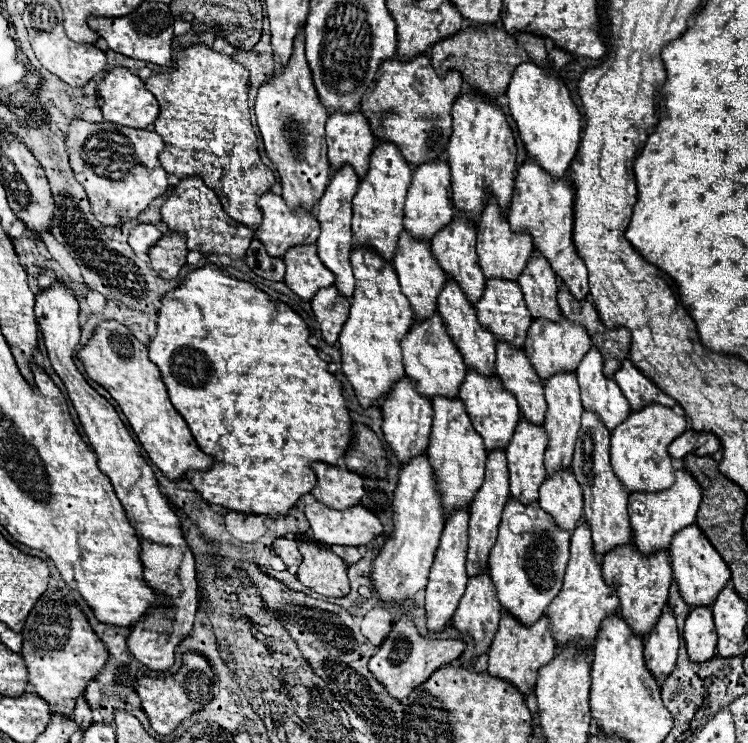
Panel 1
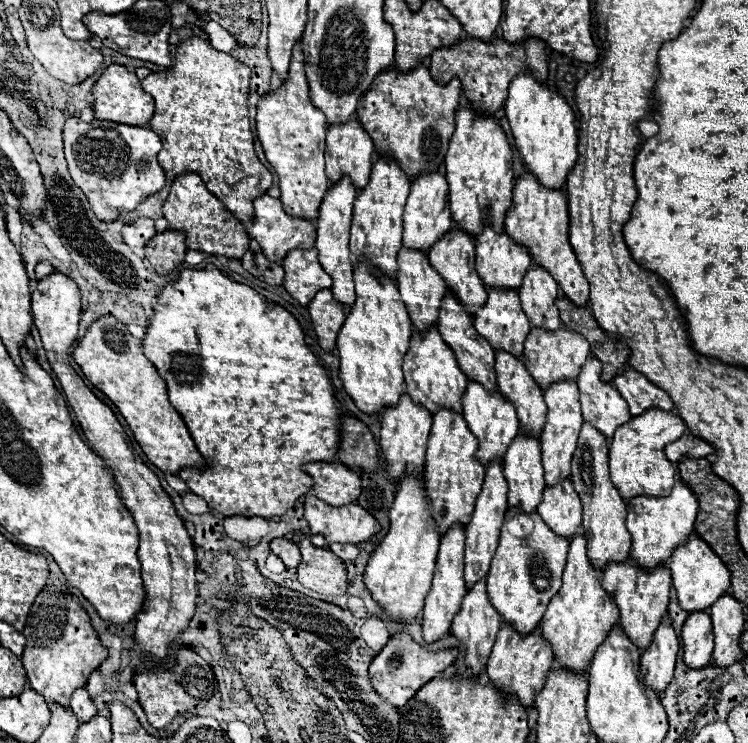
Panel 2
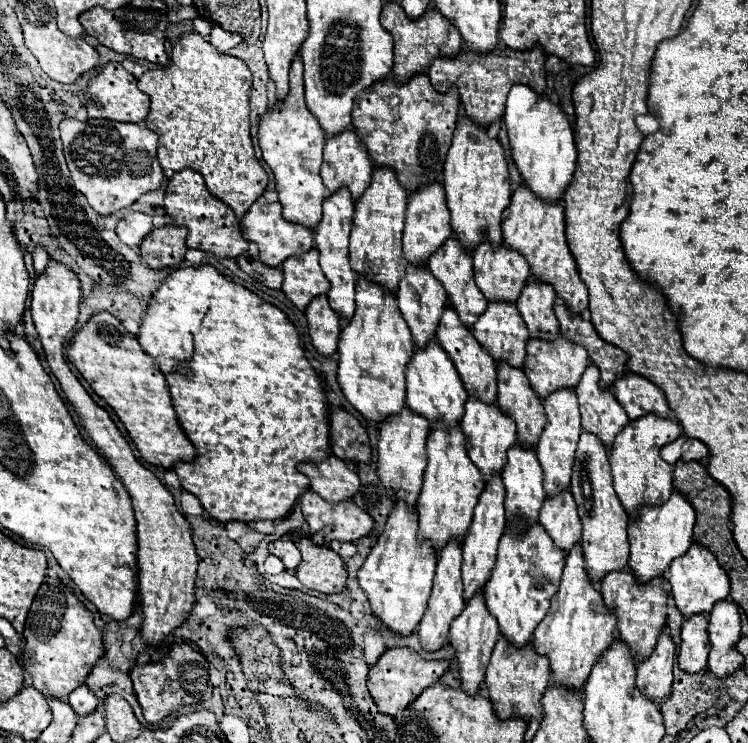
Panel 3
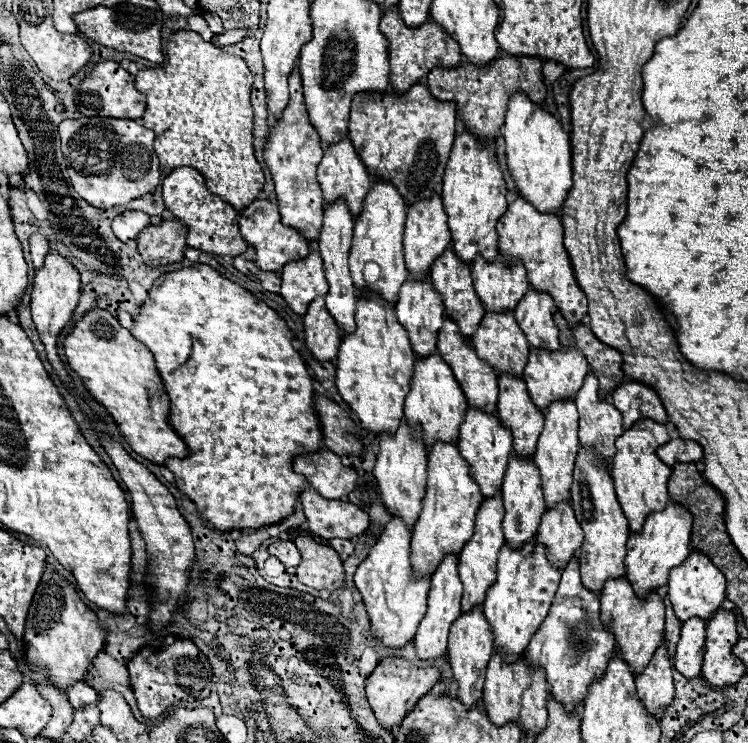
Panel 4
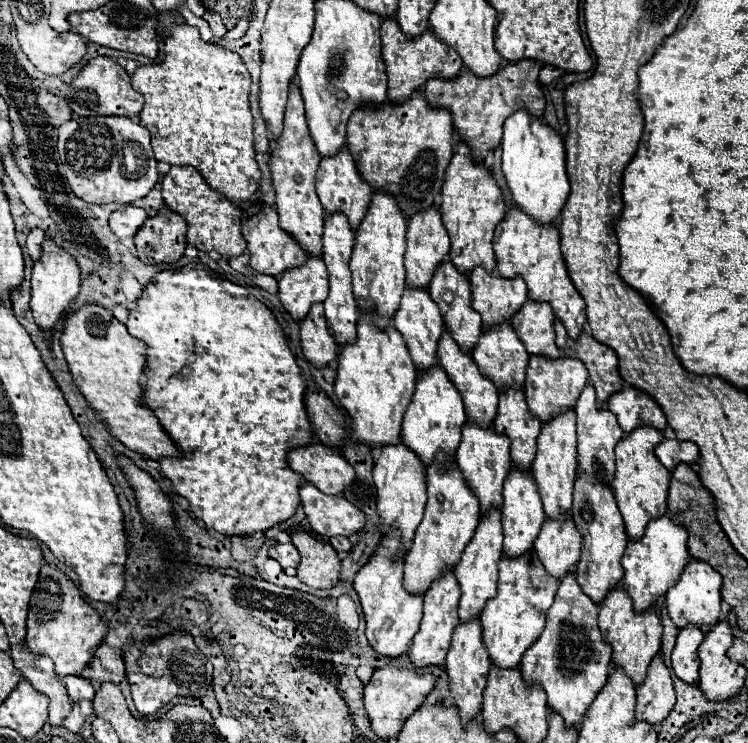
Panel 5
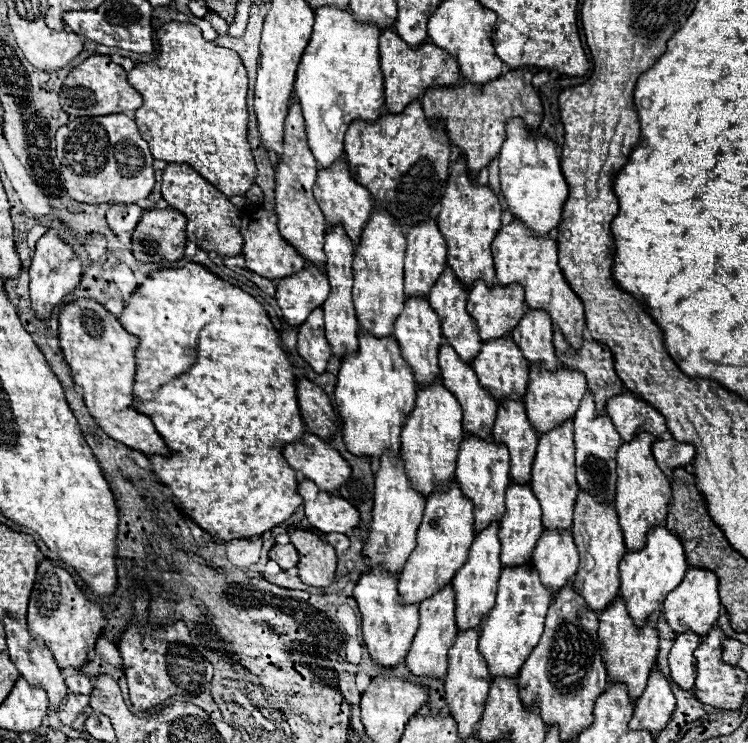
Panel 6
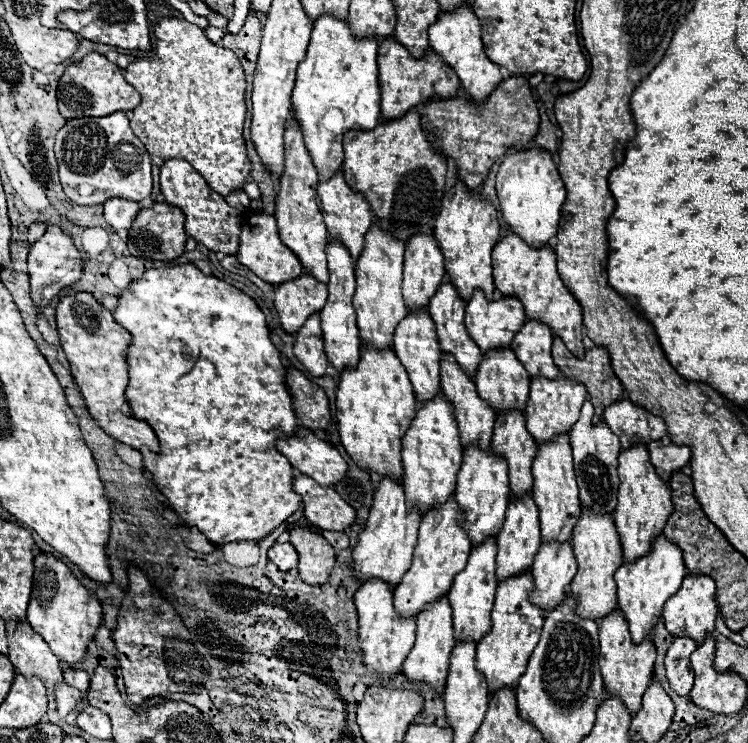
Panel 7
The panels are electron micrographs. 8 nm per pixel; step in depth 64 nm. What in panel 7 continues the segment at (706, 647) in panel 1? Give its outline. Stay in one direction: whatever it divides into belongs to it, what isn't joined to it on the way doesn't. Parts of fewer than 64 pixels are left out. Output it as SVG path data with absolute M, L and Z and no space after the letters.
M676 638L666 652L666 660L664 660L666 678L668 678L670 688L678 696L688 696L688 692L692 690L694 674L690 668L690 654L696 648L698 646L690 638Z

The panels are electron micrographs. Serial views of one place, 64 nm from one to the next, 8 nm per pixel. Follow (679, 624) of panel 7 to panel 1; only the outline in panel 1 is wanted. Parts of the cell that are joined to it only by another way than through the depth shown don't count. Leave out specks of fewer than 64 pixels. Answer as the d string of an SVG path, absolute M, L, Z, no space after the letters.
M696 524L684 528L682 532L678 532L674 536L674 540L670 544L670 564L674 570L674 582L680 590L680 596L692 608L710 606L716 600L716 596L720 594L720 590L724 586L728 586L728 580L730 580L730 570L728 570L726 562L712 548L708 538L700 532L700 528Z

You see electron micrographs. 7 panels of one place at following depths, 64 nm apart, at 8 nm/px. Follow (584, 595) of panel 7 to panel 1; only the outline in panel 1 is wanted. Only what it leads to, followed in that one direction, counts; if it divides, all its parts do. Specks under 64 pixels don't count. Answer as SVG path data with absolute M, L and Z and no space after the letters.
M592 412L582 414L582 428L578 434L572 472L582 486L584 494L584 522L592 528L592 546L594 552L606 556L614 548L628 544L632 540L632 530L628 526L628 492L622 488L620 480L614 476L610 466L610 432L600 424L600 418Z

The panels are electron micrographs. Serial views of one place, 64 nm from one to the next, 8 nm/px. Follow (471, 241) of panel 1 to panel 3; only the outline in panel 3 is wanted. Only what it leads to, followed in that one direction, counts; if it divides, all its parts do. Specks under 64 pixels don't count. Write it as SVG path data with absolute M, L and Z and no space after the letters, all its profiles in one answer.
M456 236L448 238L448 242L444 242L444 246L430 256L428 260L428 268L434 274L434 278L444 286L446 296L448 296L448 306L452 310L456 310L460 322L466 328L472 328L476 324L476 320L480 318L480 314L486 310L488 300L482 296L482 292L476 288L474 282L474 272L472 272L472 254L466 254L464 248L460 246L460 242L456 240Z

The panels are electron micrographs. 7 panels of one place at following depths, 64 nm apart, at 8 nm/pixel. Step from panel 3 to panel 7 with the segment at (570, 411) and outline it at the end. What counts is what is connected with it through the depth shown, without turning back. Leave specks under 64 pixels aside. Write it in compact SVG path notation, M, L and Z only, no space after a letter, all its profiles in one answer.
M558 436L556 440L542 444L534 464L534 486L532 486L532 498L540 512L540 532L542 542L570 542L572 530L580 516L580 500L578 500L578 484L574 478L574 464L572 464L572 448L570 448L570 436Z

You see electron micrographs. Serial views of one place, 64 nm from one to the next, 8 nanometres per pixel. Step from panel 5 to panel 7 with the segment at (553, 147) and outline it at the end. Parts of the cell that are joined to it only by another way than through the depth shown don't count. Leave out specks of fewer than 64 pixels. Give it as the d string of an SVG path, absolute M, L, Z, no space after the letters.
M526 148L518 152L508 152L502 158L496 176L496 194L500 212L514 234L518 234L532 248L542 248L550 244L560 226L560 206L564 204L566 190L552 162L552 156L546 154L546 150Z

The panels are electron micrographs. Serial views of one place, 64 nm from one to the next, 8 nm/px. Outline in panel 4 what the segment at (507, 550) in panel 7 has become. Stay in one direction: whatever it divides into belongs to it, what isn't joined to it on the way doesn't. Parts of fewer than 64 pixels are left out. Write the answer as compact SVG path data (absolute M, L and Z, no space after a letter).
M514 454L510 456L508 470L506 470L504 482L502 482L502 500L504 500L504 508L506 508L504 522L502 522L506 542L512 548L514 546L520 548L520 546L528 544L528 540L532 540L536 536L538 526L540 526L540 518L542 518L544 510L546 510L542 488L540 488L540 474L538 474L532 460L516 458Z

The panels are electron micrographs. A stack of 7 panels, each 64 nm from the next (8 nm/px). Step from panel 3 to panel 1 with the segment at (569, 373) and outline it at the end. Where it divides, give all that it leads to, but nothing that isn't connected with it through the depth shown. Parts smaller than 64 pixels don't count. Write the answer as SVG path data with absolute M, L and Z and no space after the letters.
M562 318L556 324L544 322L544 320L534 320L528 330L526 342L524 342L524 352L528 354L528 360L534 366L536 374L540 376L542 382L546 382L550 376L554 376L558 372L574 372L590 348L592 348L592 342L588 340L586 330L578 324L568 322L566 318Z

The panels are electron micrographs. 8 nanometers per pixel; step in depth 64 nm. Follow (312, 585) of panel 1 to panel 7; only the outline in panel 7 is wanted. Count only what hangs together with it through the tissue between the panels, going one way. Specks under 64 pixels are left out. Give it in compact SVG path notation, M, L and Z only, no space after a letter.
M302 528L290 530L290 544L298 550L300 556L300 578L306 584L324 584L336 562L332 546L320 534Z

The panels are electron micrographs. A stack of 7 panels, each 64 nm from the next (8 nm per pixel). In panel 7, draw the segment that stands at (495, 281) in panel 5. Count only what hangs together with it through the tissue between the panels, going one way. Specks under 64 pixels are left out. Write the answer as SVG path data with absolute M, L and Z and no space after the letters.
M480 292L466 304L466 330L482 354L502 346L508 348L524 322L526 314L516 298L502 296L488 302Z

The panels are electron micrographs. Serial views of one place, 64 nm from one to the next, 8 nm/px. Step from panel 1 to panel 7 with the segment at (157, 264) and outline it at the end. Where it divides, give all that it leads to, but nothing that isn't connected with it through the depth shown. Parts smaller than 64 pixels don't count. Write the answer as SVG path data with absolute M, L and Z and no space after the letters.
M156 202L152 208L140 208L128 230L128 250L132 256L144 260L174 260L184 254L186 240L188 236L184 232L184 214L180 208L168 202Z

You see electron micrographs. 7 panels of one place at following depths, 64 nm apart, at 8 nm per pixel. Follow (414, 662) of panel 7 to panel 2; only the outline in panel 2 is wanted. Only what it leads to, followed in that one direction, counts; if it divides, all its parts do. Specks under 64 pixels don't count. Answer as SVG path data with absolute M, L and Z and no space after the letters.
M454 526L450 528L444 538L440 540L440 552L438 552L438 562L434 570L434 580L432 588L426 596L426 606L424 606L424 618L422 618L422 636L426 644L438 642L442 636L448 634L452 618L458 614L462 606L462 598L466 596L466 584L464 584L464 526Z

